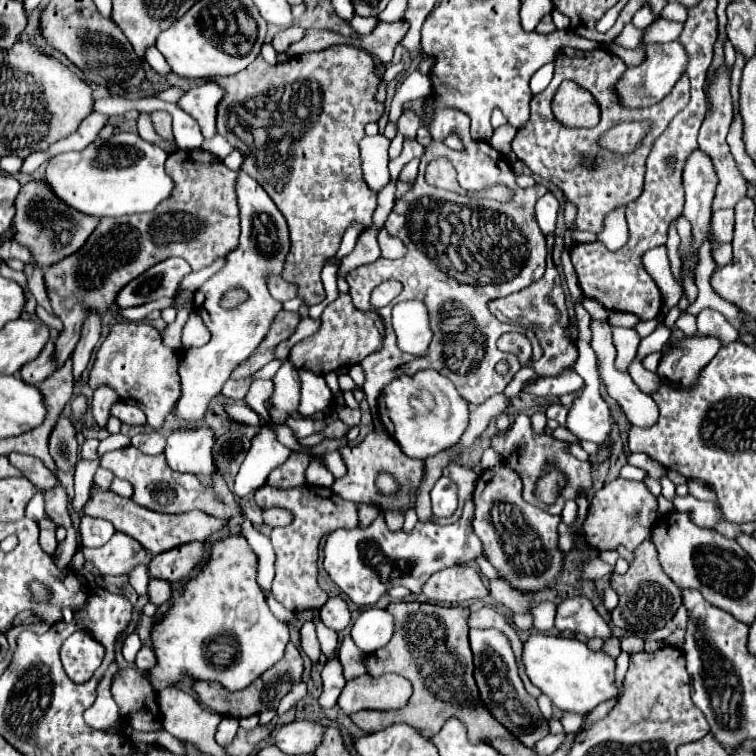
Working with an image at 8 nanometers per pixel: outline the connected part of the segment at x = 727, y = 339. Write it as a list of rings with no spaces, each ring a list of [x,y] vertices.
[[[702,309],[698,319],[698,335],[714,335],[722,341],[722,345],[734,343],[738,339],[738,331],[728,323],[728,319],[714,311],[714,309]]]

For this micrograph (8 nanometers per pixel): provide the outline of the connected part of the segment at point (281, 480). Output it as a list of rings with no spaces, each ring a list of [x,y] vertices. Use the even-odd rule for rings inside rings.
[[[288,457],[288,461],[280,467],[276,467],[270,475],[266,485],[276,489],[294,489],[296,485],[304,485],[304,473],[308,467],[308,457]]]

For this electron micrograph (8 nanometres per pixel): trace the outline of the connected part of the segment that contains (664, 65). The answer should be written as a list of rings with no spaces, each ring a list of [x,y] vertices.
[[[678,41],[664,43],[664,45],[650,45],[648,57],[636,67],[626,67],[624,75],[616,81],[614,91],[618,95],[618,101],[626,109],[642,109],[642,107],[650,107],[650,105],[658,103],[660,99],[664,99],[670,93],[674,83],[680,79],[680,75],[686,69],[686,63],[688,63],[686,51],[682,49],[682,45]]]

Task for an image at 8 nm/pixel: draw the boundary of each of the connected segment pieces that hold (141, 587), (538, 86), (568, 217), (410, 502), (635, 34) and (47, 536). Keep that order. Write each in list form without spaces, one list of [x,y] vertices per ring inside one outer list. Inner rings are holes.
[[[136,565],[136,569],[130,569],[130,571],[128,571],[128,583],[132,585],[132,589],[134,589],[138,595],[146,595],[146,591],[148,591],[148,581],[150,581],[150,575],[148,575],[146,565]]]
[[[550,62],[541,67],[532,77],[530,81],[530,89],[532,95],[536,95],[544,91],[552,80],[554,72],[554,62]]]
[[[566,197],[563,209],[566,228],[568,230],[575,230],[574,220],[576,218],[577,209]]]
[[[375,429],[374,433],[369,434],[364,441],[356,443],[354,447],[352,445],[338,445],[338,453],[342,455],[342,461],[348,467],[348,473],[342,479],[336,479],[334,485],[332,485],[332,491],[338,497],[344,497],[344,499],[354,501],[354,503],[374,505],[380,515],[384,515],[387,509],[399,509],[405,514],[411,506],[414,507],[416,505],[416,491],[418,491],[420,483],[424,481],[424,461],[406,457],[400,451],[400,447],[396,445],[396,441],[390,438]],[[380,471],[388,471],[398,479],[400,491],[398,491],[396,497],[384,497],[380,493],[376,493],[374,477]]]
[[[630,23],[630,25],[620,33],[620,37],[618,37],[614,43],[622,45],[622,47],[626,47],[626,49],[636,49],[636,47],[642,43],[646,31],[648,31],[648,27],[646,27],[646,29],[638,29],[638,27],[634,27],[634,25]]]
[[[44,517],[40,523],[40,547],[50,555],[54,553],[54,523]]]

